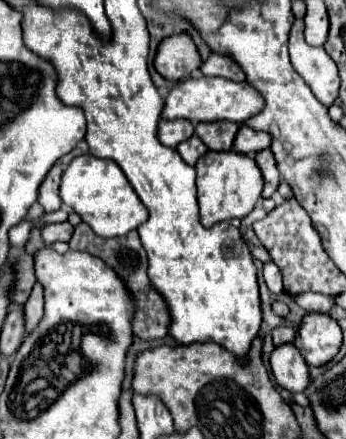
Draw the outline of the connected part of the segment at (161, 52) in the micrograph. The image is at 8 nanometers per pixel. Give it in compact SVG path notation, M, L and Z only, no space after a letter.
M181 33L181 35L165 37L159 43L153 65L165 79L179 81L179 79L187 79L195 69L199 69L201 57L191 37Z

